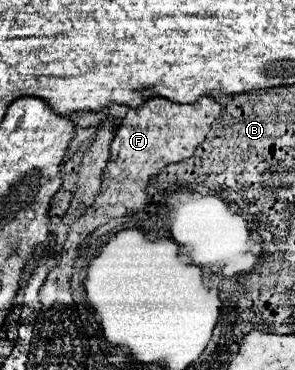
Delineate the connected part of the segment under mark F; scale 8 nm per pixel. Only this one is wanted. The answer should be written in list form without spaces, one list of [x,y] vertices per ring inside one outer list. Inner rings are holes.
[[[154,95],[146,99],[140,107],[130,109],[122,119],[110,147],[110,161],[102,173],[102,187],[92,207],[94,215],[102,213],[102,217],[96,217],[94,223],[100,225],[114,217],[122,217],[126,213],[136,213],[144,209],[148,179],[158,175],[168,163],[192,157],[194,149],[204,141],[210,129],[210,119],[214,123],[220,117],[220,113],[222,107],[210,95],[204,95],[190,105],[172,103],[160,95]]]

